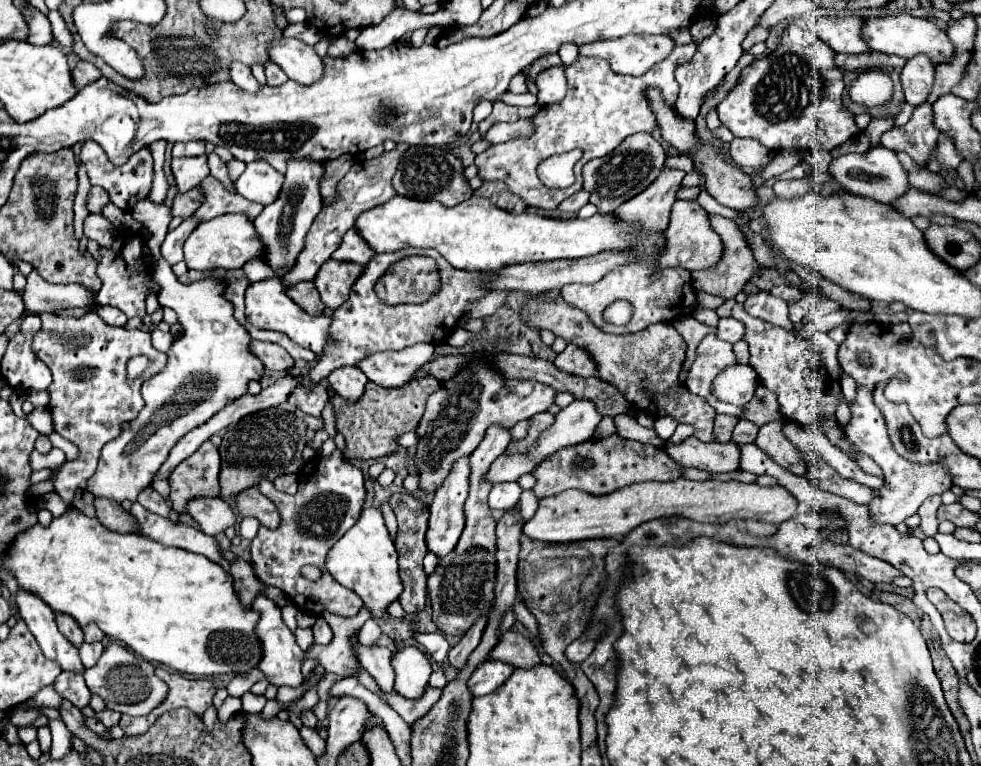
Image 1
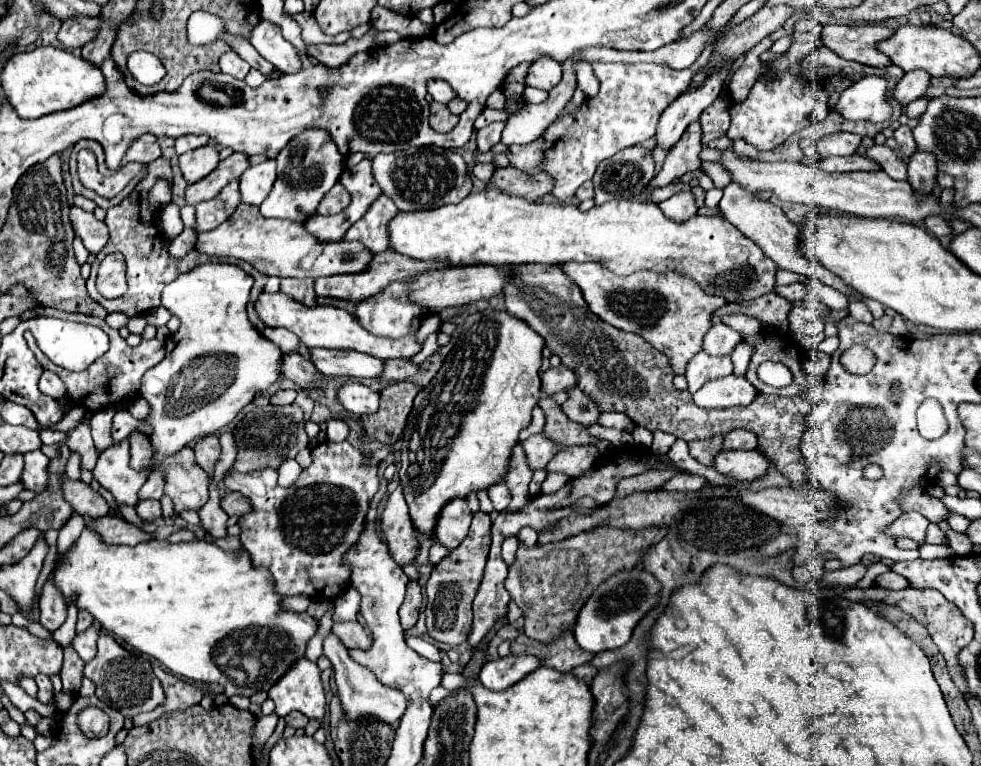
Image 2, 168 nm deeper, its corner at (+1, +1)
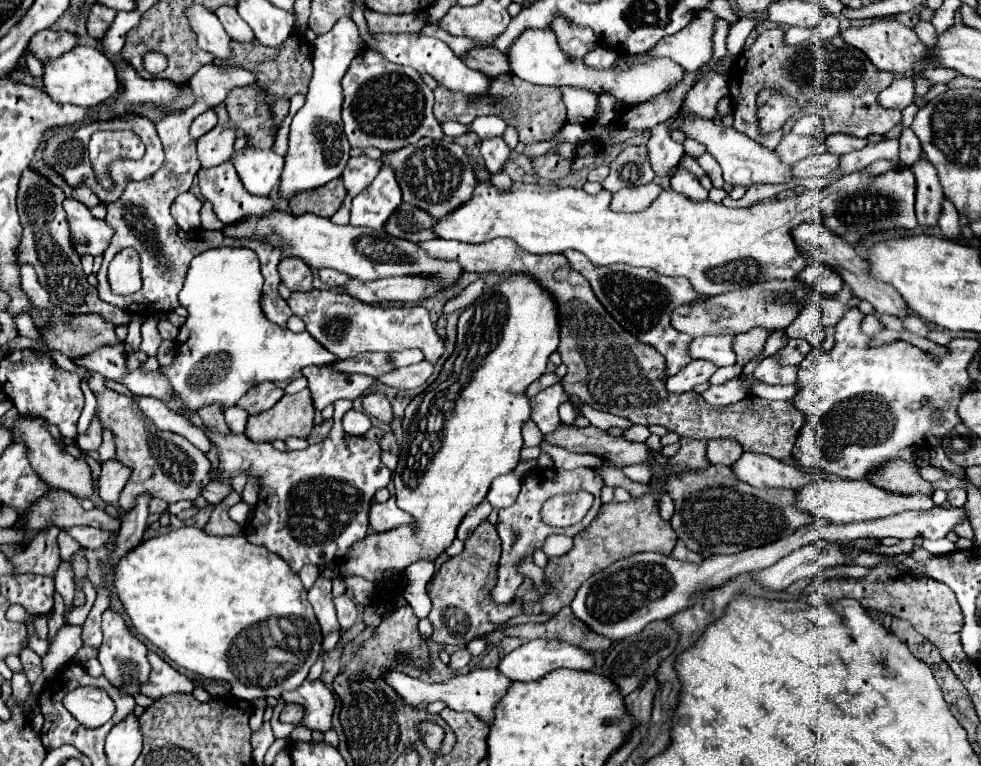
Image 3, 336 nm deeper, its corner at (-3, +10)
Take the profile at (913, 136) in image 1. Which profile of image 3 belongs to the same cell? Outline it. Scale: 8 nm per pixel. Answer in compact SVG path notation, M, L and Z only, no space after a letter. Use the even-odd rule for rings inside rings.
M920 159L910 165L910 171L916 179L916 217L918 223L928 229L938 223L942 211L942 185L936 175L936 167L928 159Z

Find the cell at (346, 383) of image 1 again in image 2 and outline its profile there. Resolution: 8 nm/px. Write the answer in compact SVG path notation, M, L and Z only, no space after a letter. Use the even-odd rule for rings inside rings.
M348 382L338 390L338 400L348 412L356 416L368 416L368 414L374 414L380 398L368 386L358 382Z

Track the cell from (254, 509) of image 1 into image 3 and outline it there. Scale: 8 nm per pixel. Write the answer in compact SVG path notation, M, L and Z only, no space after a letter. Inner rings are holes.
M212 481L208 483L204 489L202 489L202 497L212 503L212 505L218 505L228 493L232 491L232 485L226 483L226 481Z

